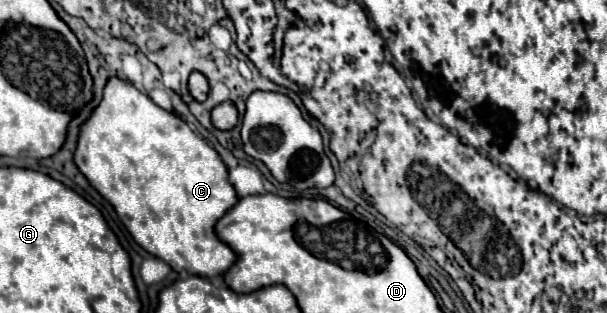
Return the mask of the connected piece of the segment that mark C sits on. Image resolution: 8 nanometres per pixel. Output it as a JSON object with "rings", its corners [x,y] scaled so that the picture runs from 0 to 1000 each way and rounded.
{"rings":[[[178,249],[175,275],[171,275],[171,300],[168,300],[165,332],[152,351],[152,364],[145,371],[145,383],[132,403],[129,466],[125,466],[125,486],[122,486],[122,524],[125,524],[129,543],[145,569],[145,581],[152,588],[152,601],[158,601],[158,613],[161,613],[168,633],[175,633],[175,639],[188,658],[194,696],[201,703],[201,716],[208,722],[208,735],[217,748],[217,760],[221,760],[241,805],[247,805],[247,812],[254,812],[254,818],[264,818],[270,837],[277,837],[277,850],[280,850],[287,869],[310,869],[310,875],[336,882],[336,888],[353,888],[353,882],[366,882],[366,875],[382,850],[382,837],[389,831],[389,812],[386,812],[372,780],[366,780],[366,773],[356,760],[356,748],[353,748],[353,716],[356,716],[356,703],[362,703],[362,696],[389,652],[389,639],[392,639],[389,607],[386,607],[382,588],[376,581],[376,543],[372,543],[369,518],[362,511],[359,486],[356,486],[346,460],[339,460],[320,415],[313,415],[313,403],[310,403],[293,364],[277,358],[277,351],[257,339],[237,294],[224,288],[214,262],[204,262],[204,256],[198,256],[198,249]]]}

